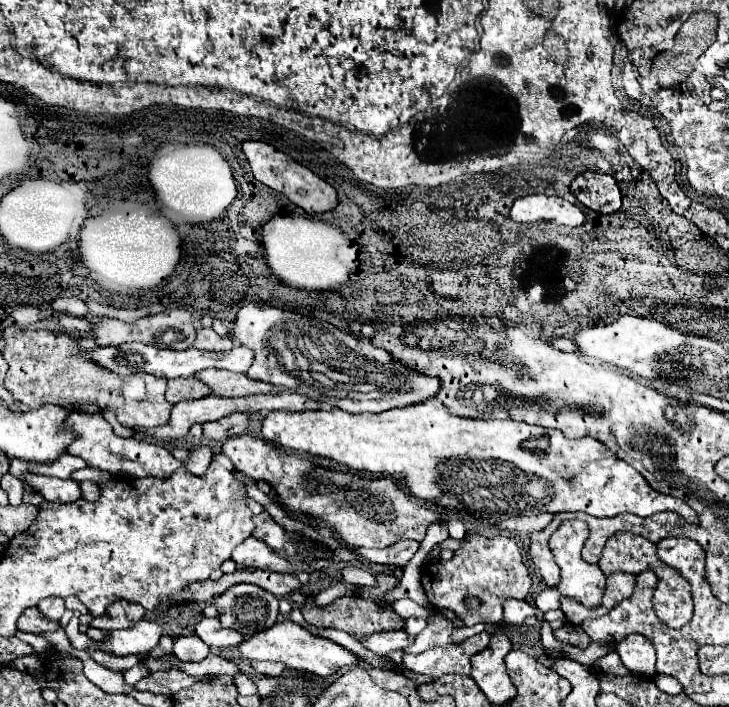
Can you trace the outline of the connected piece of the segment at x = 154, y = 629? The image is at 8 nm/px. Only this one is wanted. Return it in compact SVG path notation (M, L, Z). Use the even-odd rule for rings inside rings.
M140 620L128 630L110 632L108 640L96 646L112 656L128 656L128 654L148 656L148 652L158 646L160 636L162 636L162 628L158 622Z

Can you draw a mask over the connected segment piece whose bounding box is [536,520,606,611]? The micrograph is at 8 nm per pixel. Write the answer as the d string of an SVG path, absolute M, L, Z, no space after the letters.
M564 520L560 524L560 528L552 534L548 546L554 554L556 564L560 566L560 582L554 588L546 588L536 596L536 606L541 611L560 609L560 600L564 596L574 598L576 602L580 602L582 606L588 606L588 608L594 608L600 604L600 600L604 596L604 588L606 588L606 576L602 574L598 564L588 564L582 560L580 552L582 552L586 538L588 538L588 524L582 520Z

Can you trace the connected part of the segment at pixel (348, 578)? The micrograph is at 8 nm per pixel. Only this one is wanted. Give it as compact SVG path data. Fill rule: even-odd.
M350 566L350 568L344 568L342 570L342 576L344 576L344 582L350 582L350 584L358 584L358 586L375 586L375 575L364 568L356 568L356 566Z

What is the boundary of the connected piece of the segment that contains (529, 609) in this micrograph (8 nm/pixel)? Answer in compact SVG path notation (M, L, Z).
M508 598L504 602L504 622L506 624L520 626L524 622L524 618L528 618L528 616L536 616L536 608L532 604L528 604L526 600Z

